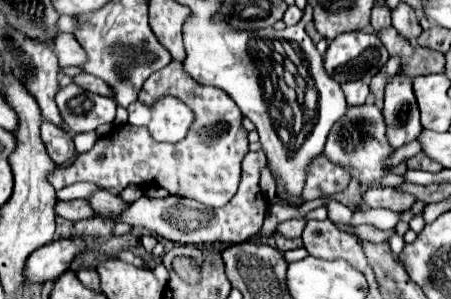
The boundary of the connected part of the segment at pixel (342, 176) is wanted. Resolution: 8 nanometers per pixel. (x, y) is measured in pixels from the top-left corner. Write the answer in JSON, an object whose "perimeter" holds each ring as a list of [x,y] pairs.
{"perimeter":[[[320,154],[306,168],[306,186],[300,196],[288,194],[278,178],[276,178],[276,192],[284,194],[286,202],[298,206],[302,202],[320,198],[324,194],[342,192],[348,186],[348,182],[350,182],[350,172],[346,172],[346,168],[338,168],[338,164],[332,164],[332,172],[330,172],[330,160],[326,160],[326,156]]]}

